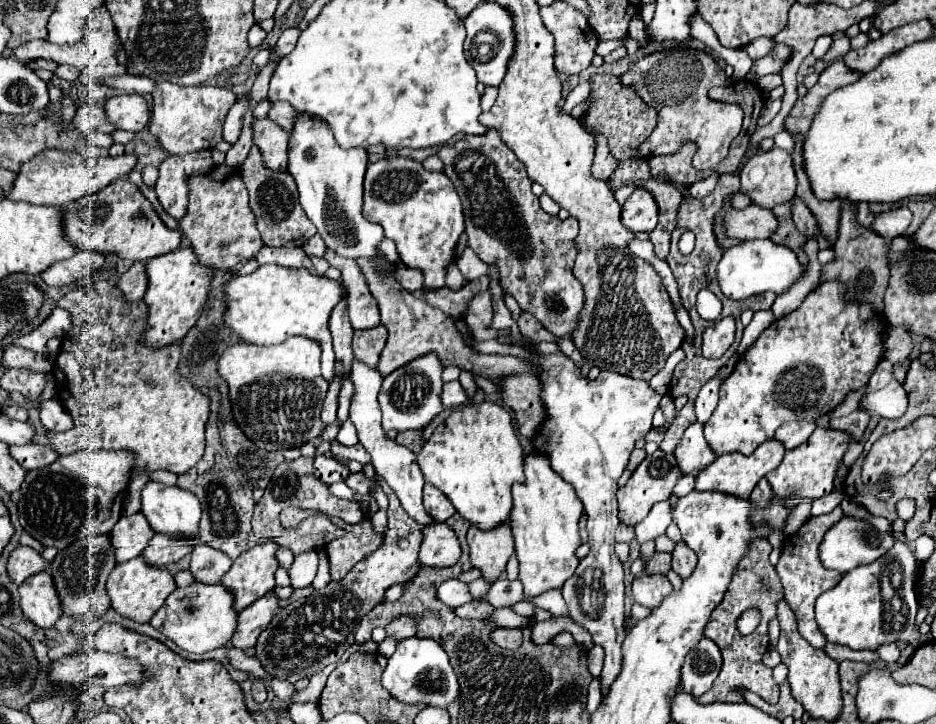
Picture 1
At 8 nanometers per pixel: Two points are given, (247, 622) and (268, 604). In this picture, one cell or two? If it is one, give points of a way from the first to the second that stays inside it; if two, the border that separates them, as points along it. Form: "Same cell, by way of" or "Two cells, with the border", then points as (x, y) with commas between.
Same cell, by way of (254, 622)

